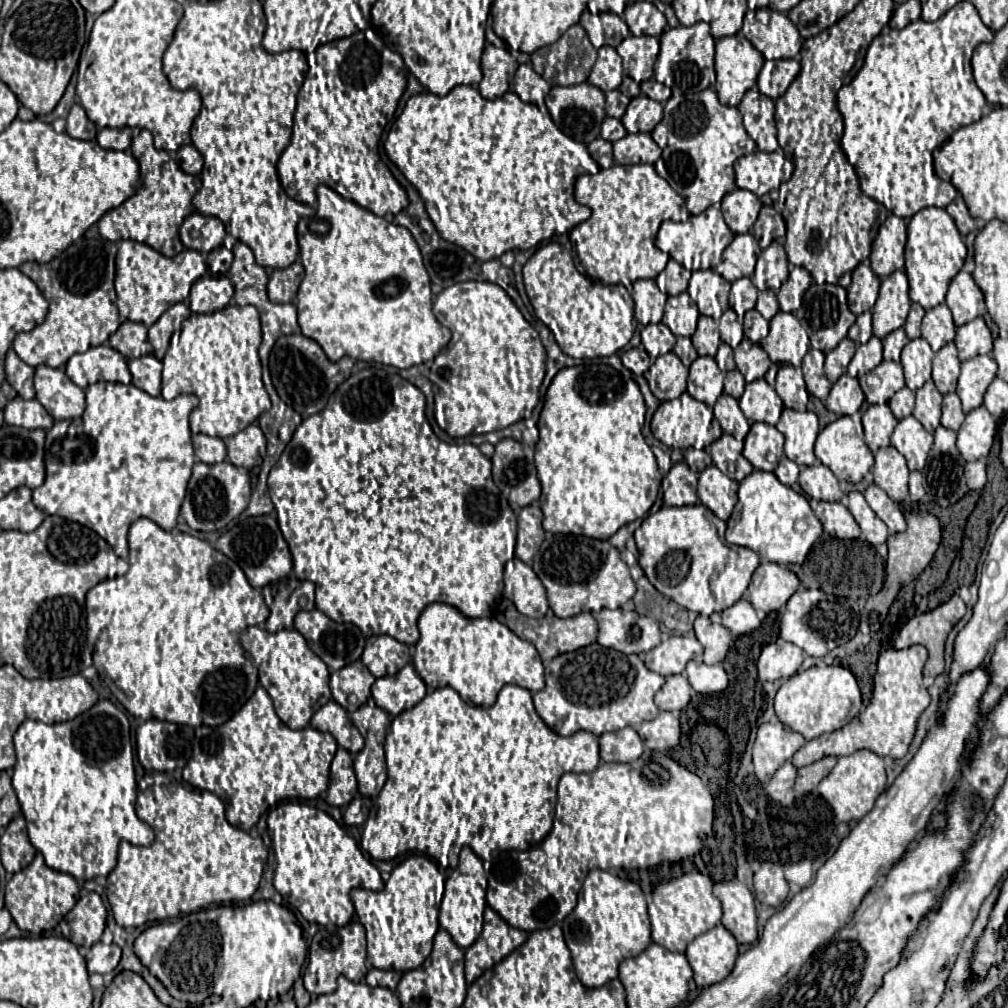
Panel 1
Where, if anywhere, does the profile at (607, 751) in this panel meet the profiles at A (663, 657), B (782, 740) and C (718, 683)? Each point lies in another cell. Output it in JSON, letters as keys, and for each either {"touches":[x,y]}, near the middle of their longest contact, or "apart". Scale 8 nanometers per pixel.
{"A":"apart","B":"apart","C":"apart"}

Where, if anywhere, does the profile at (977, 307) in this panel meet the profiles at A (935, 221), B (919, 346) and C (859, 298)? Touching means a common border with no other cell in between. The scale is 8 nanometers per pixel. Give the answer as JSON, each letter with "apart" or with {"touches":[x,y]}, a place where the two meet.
{"A":{"touches":[949,285]},"B":"apart","C":"apart"}

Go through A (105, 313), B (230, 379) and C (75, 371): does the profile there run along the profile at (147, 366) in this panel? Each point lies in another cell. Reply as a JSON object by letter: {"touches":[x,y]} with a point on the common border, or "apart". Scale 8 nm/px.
{"A":"apart","B":{"touches":[160,378]},"C":{"touches":[129,371]}}

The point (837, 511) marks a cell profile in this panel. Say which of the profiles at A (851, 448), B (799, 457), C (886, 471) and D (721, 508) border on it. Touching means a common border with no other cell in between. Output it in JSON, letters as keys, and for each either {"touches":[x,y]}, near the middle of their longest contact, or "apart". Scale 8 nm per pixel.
{"A":"apart","B":"apart","C":"apart","D":"apart"}

